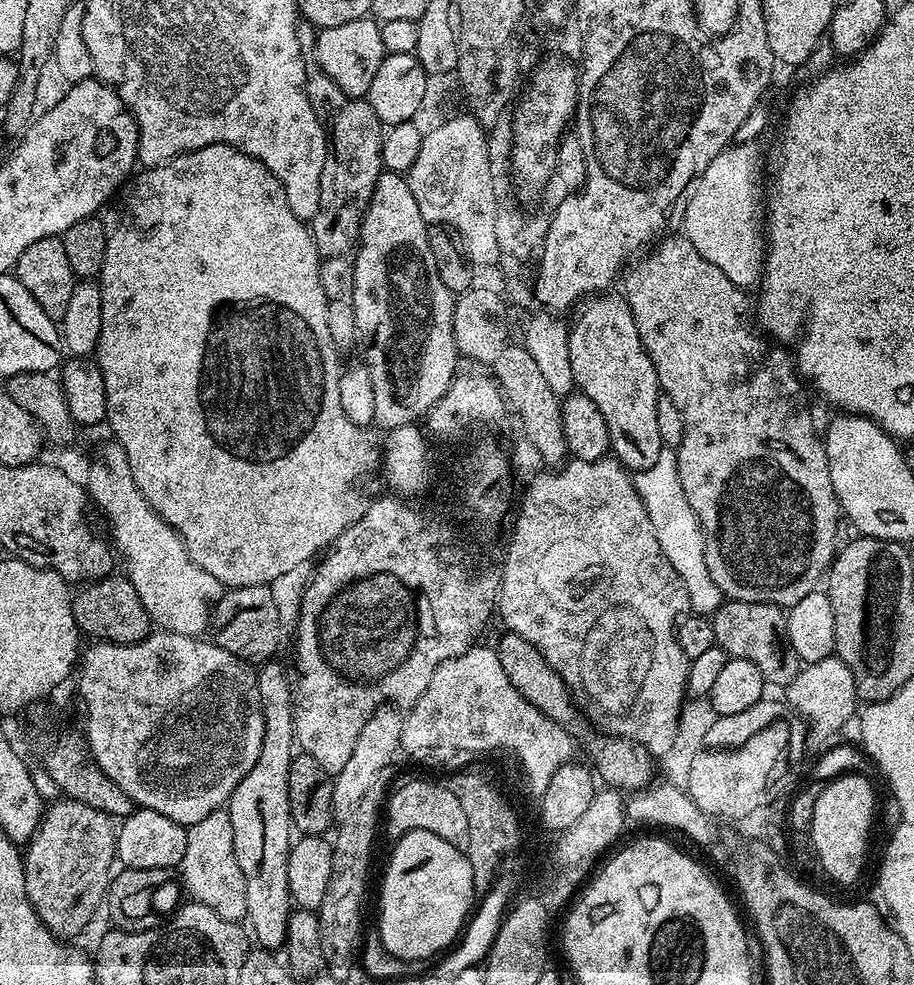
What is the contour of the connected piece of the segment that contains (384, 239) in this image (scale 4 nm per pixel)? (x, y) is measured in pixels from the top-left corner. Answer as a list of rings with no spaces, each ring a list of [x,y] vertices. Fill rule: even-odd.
[[[383,171],[378,178],[378,182],[374,186],[374,194],[368,203],[368,209],[364,211],[364,221],[360,223],[360,249],[356,252],[356,266],[354,268],[354,318],[356,319],[357,333],[362,334],[362,344],[364,340],[364,357],[362,363],[367,368],[370,374],[370,386],[374,386],[374,421],[377,425],[381,424],[384,430],[391,430],[394,428],[401,428],[407,424],[416,424],[423,421],[427,417],[428,411],[438,402],[438,398],[442,398],[442,394],[446,394],[446,390],[452,385],[453,380],[457,379],[458,372],[456,372],[456,360],[458,361],[458,353],[456,351],[456,339],[452,333],[452,315],[456,309],[456,300],[454,294],[450,290],[446,290],[446,286],[442,286],[442,278],[438,278],[438,266],[434,266],[434,254],[430,254],[430,242],[428,241],[428,229],[430,225],[423,220],[422,213],[418,210],[418,205],[414,202],[414,196],[411,193],[410,186],[407,179],[401,173],[392,171]]]

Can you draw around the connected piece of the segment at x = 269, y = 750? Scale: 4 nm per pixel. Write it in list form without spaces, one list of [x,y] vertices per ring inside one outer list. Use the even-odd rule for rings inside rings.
[[[265,663],[256,678],[260,706],[264,710],[262,754],[258,754],[254,770],[238,782],[226,805],[230,826],[234,826],[234,858],[238,858],[242,878],[246,878],[246,924],[250,932],[252,927],[251,935],[254,940],[256,935],[260,943],[257,945],[264,950],[283,949],[288,919],[294,911],[286,878],[288,849],[294,843],[292,811],[288,805],[288,767],[294,755],[294,688],[283,666],[276,663]]]

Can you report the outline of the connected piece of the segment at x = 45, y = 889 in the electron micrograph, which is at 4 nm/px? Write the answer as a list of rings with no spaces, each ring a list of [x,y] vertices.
[[[60,798],[57,804],[49,803],[40,818],[36,833],[26,845],[23,853],[24,877],[26,878],[26,894],[30,898],[33,910],[38,918],[57,938],[76,936],[92,920],[96,911],[101,911],[106,900],[106,893],[113,875],[112,860],[117,859],[116,834],[118,828],[113,817],[96,810],[93,806],[82,802]]]

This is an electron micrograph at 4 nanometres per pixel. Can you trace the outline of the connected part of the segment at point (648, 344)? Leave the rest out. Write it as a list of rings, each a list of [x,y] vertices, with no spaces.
[[[668,234],[657,244],[660,245],[649,256],[642,257],[628,273],[627,271],[623,273],[625,276],[622,295],[628,301],[630,314],[634,314],[634,326],[638,326],[638,338],[642,338],[646,354],[650,354],[650,362],[654,362],[661,393],[670,402],[674,402],[674,406],[678,406],[678,414],[682,414],[684,433],[679,448],[675,449],[676,465],[678,478],[682,478],[682,490],[686,494],[686,502],[690,502],[690,510],[694,510],[704,535],[706,570],[710,570],[710,578],[714,578],[714,584],[728,600],[776,604],[787,610],[793,604],[802,602],[806,594],[817,591],[819,584],[816,583],[819,580],[821,583],[838,551],[836,519],[841,519],[842,516],[840,504],[834,494],[834,486],[830,482],[830,466],[821,437],[819,435],[816,437],[816,432],[812,429],[812,416],[804,405],[804,392],[800,389],[801,377],[797,373],[793,357],[789,353],[787,356],[784,353],[787,351],[783,347],[772,346],[768,352],[769,341],[750,323],[749,293],[745,289],[730,282],[730,278],[726,278],[726,274],[722,274],[722,270],[718,270],[714,262],[706,262],[706,258],[702,258],[702,254],[694,250],[694,242],[690,242],[687,236]]]

